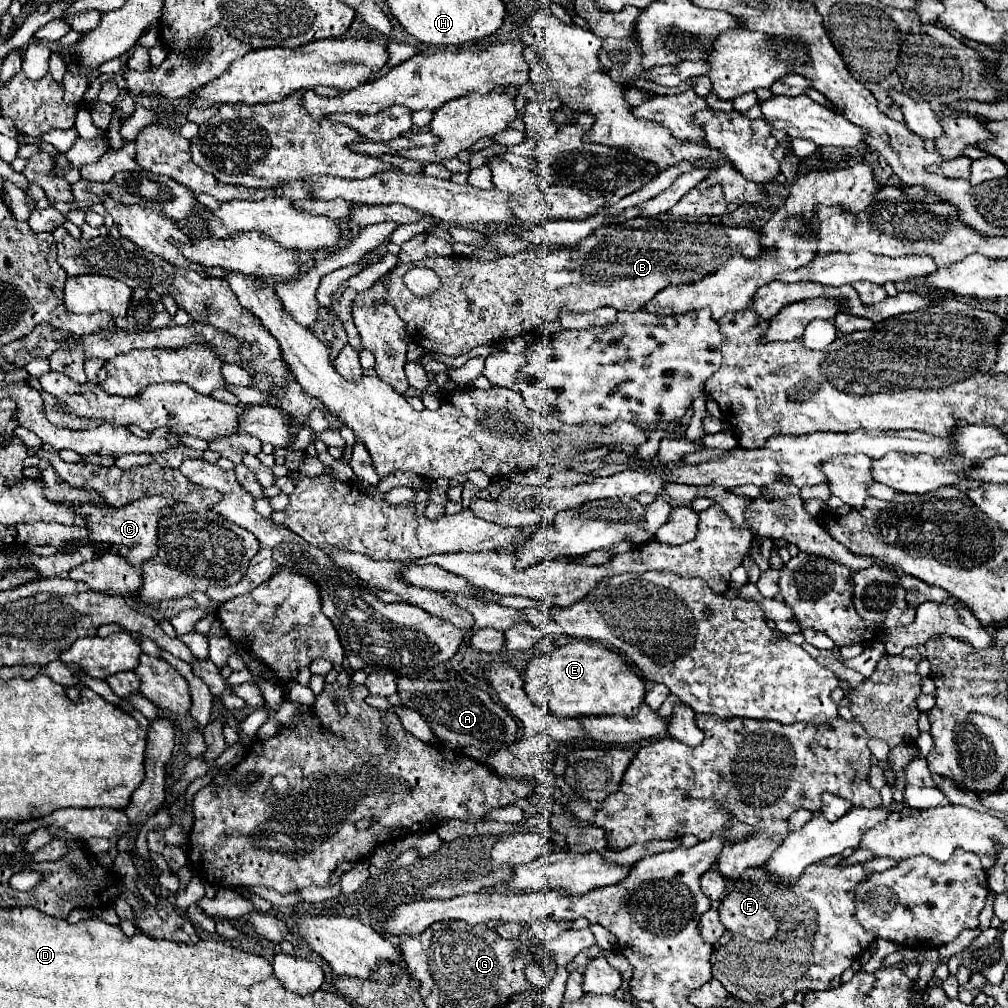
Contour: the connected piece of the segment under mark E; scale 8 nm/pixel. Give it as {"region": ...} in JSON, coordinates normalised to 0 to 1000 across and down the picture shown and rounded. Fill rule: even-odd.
{"region":[[[566,636],[551,646],[529,653],[519,668],[519,686],[533,701],[541,697],[553,713],[561,711],[596,711],[596,709],[632,709],[640,691],[640,676],[628,668],[620,654],[592,638]]]}

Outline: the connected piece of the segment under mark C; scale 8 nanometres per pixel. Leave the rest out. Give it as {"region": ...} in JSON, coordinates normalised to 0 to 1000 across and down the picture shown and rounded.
{"region":[[[140,493],[132,499],[128,499],[126,503],[120,505],[98,505],[94,501],[80,501],[80,509],[88,509],[88,521],[86,525],[90,527],[90,531],[86,533],[88,539],[100,539],[102,543],[116,543],[120,547],[120,551],[126,555],[126,559],[130,559],[132,563],[140,563],[142,557],[148,557],[150,553],[156,551],[156,523],[158,523],[158,515],[162,513],[164,505],[172,505],[176,499],[168,497],[164,493]]]}

